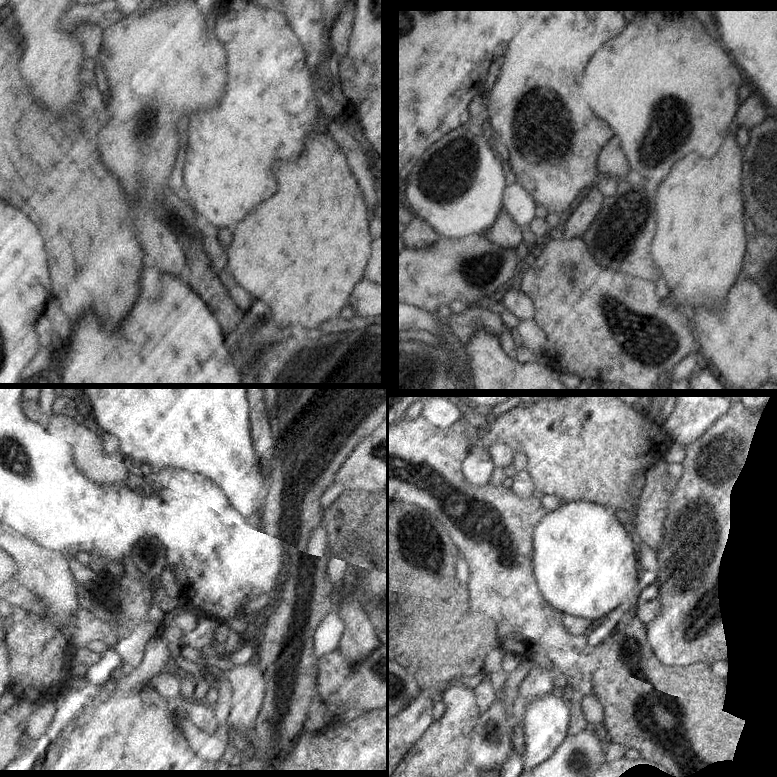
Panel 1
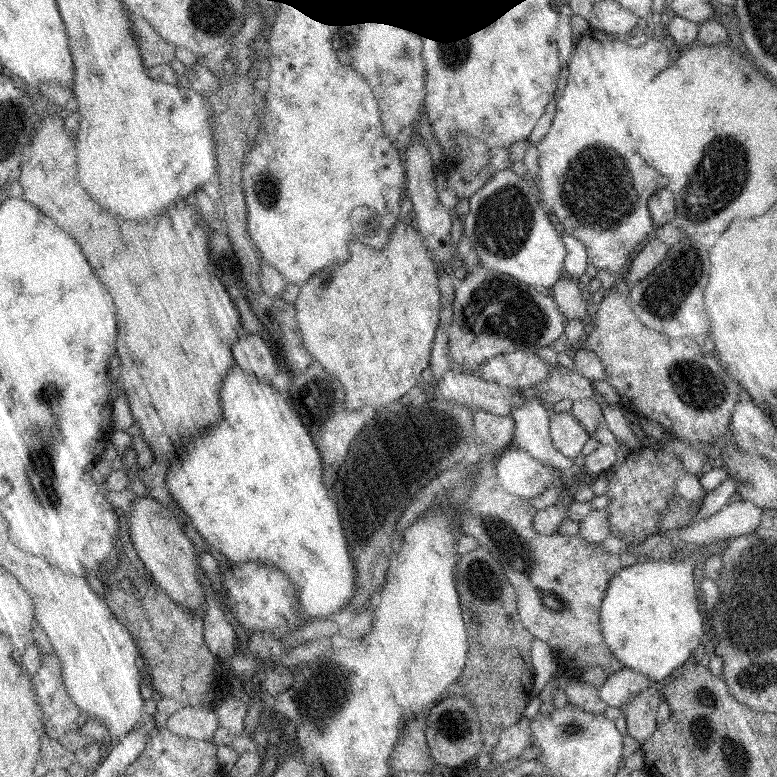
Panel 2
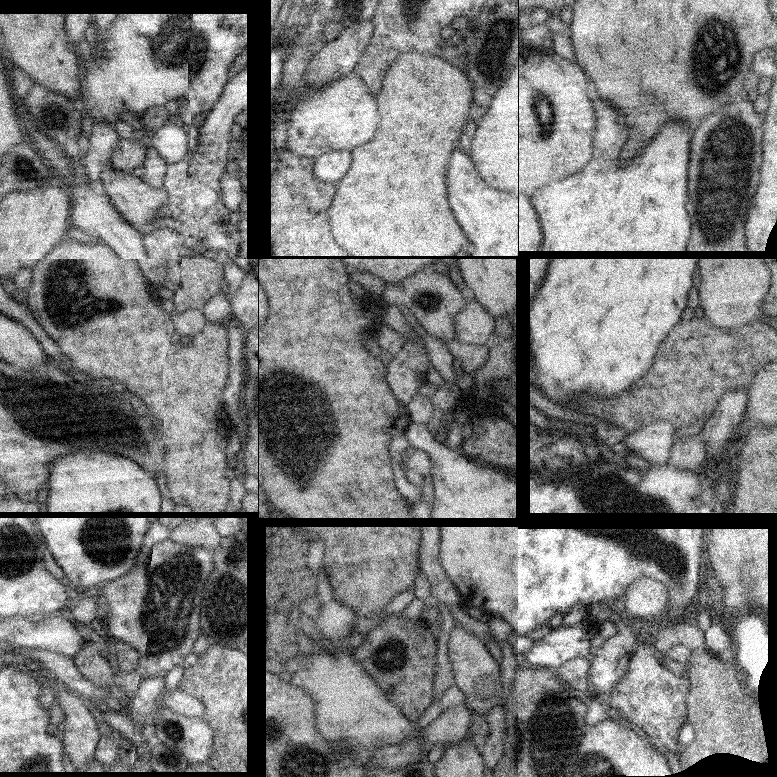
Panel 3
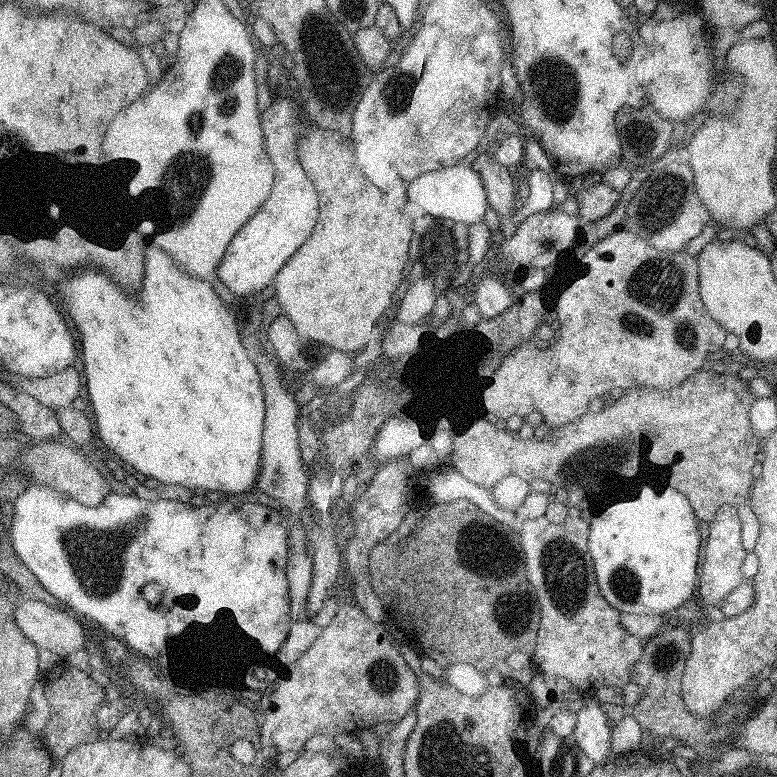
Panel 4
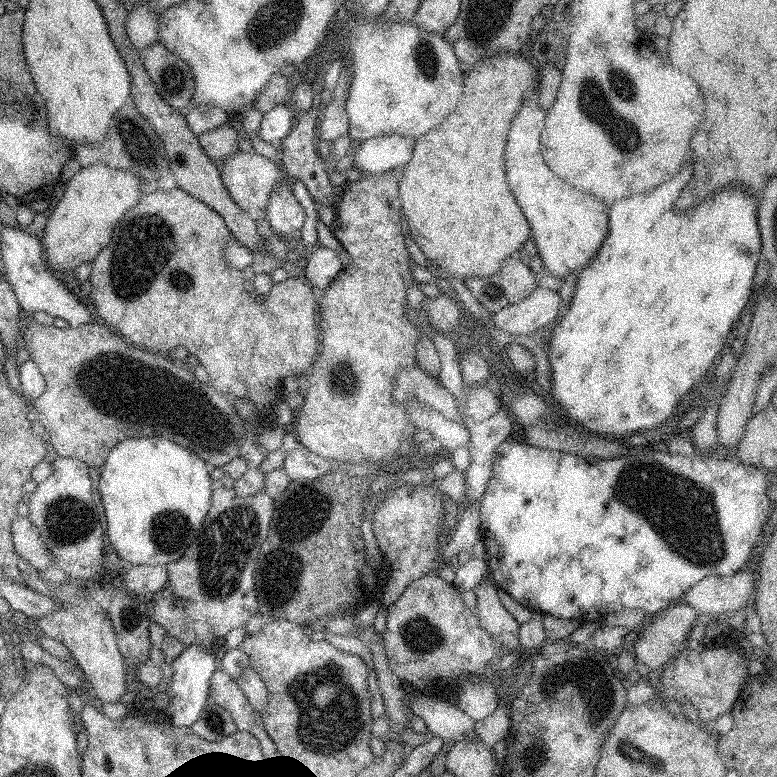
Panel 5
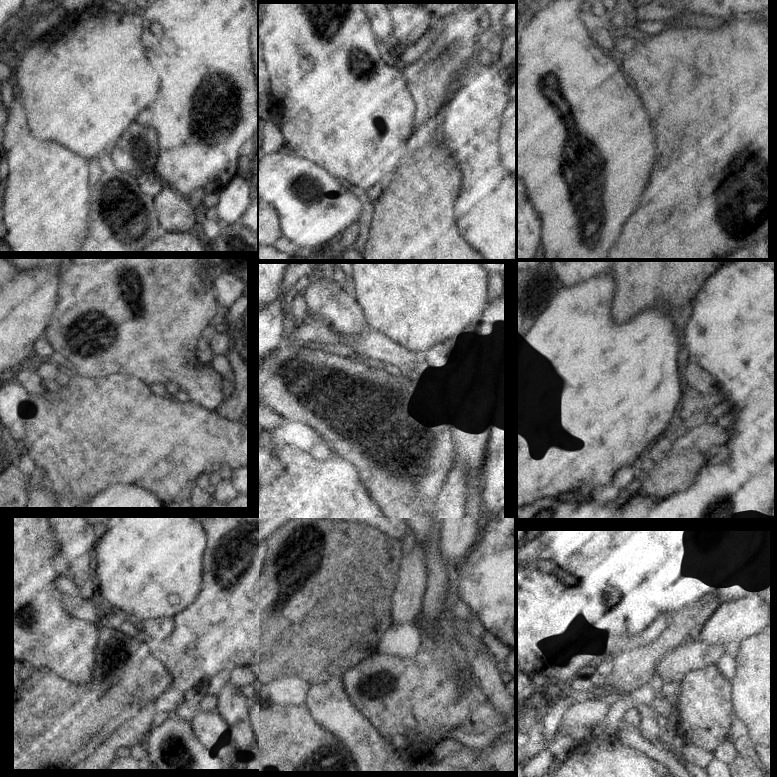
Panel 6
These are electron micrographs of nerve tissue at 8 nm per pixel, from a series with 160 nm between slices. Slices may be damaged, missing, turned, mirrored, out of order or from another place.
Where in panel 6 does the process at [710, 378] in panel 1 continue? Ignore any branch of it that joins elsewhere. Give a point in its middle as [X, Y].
[12, 400]

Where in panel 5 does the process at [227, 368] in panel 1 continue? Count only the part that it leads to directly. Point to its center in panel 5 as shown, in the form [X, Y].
[652, 308]

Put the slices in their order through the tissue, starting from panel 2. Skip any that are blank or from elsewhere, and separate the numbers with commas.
2, 1, 6, 4, 5, 3

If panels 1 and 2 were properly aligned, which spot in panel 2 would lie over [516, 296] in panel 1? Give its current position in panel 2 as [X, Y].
[572, 343]

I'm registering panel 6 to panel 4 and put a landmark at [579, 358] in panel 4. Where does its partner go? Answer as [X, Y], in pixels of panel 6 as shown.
[186, 356]

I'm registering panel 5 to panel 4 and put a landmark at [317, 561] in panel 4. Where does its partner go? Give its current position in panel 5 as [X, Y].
[482, 531]

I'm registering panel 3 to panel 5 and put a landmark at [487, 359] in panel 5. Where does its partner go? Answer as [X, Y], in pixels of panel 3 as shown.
[425, 377]

